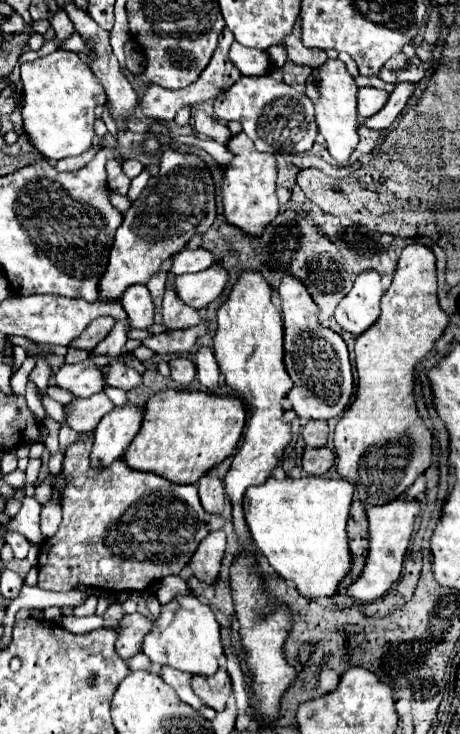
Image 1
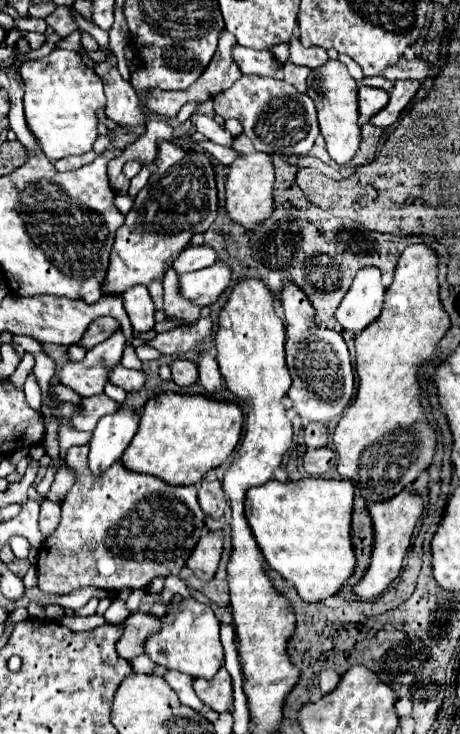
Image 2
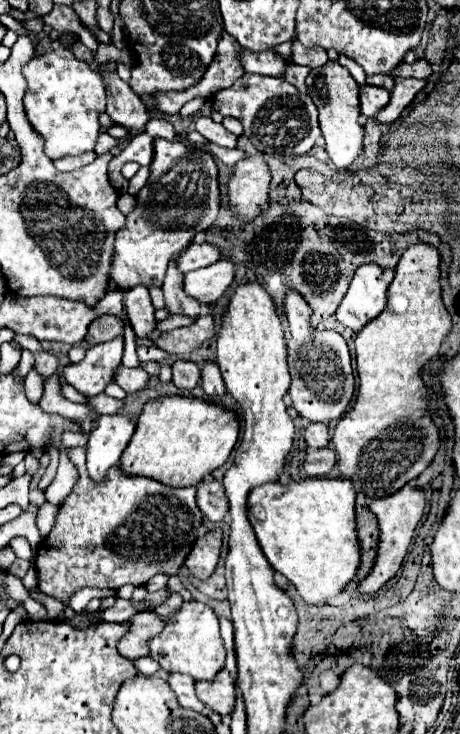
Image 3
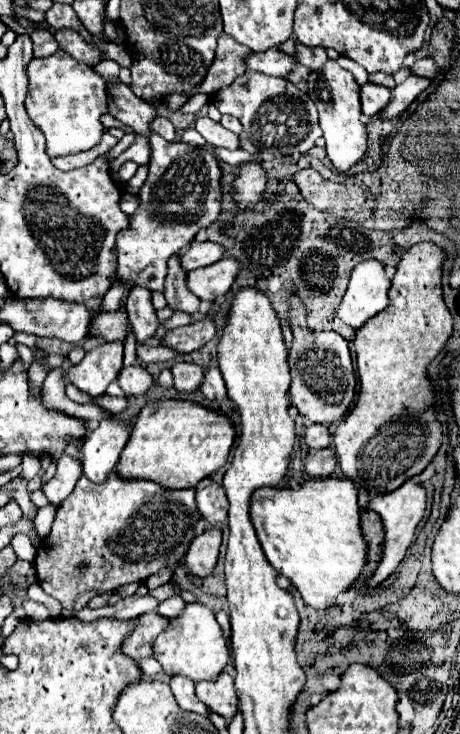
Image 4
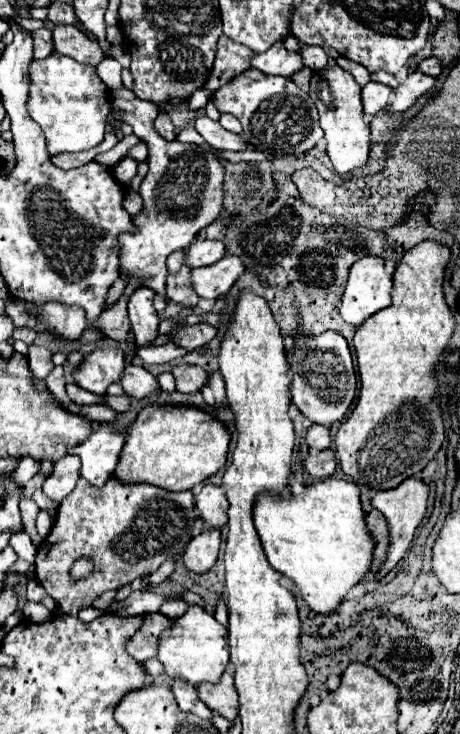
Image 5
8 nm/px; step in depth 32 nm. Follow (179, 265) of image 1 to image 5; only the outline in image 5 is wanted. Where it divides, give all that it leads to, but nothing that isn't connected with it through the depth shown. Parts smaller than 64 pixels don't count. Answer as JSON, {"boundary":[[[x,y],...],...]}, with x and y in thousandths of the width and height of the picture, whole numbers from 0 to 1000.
{"boundary":[[[435,327],[409,335],[404,360],[413,365],[457,362],[487,349],[491,349],[491,341],[487,341],[487,332],[478,332],[478,327]]]}

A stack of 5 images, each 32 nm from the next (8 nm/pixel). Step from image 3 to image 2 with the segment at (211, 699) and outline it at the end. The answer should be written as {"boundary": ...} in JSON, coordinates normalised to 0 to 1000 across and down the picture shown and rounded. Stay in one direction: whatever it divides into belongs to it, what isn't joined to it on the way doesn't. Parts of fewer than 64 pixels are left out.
{"boundary":[[[478,910],[474,918],[461,926],[422,926],[422,940],[430,946],[430,951],[457,962],[461,967],[470,967],[474,973],[496,970],[504,954],[509,954],[509,940],[504,940],[504,924],[496,918],[491,910]]]}

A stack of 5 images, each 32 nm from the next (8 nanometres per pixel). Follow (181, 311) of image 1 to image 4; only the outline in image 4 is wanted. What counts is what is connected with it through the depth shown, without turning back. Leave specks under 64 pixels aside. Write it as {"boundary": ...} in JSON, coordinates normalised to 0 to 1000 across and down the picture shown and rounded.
{"boundary":[[[391,346],[374,349],[365,354],[365,376],[361,376],[361,390],[357,390],[357,403],[361,403],[365,417],[374,417],[378,422],[422,428],[422,425],[430,425],[435,409],[426,403],[417,403],[417,398],[409,398],[404,376],[409,376],[409,371],[400,371],[391,365]]]}

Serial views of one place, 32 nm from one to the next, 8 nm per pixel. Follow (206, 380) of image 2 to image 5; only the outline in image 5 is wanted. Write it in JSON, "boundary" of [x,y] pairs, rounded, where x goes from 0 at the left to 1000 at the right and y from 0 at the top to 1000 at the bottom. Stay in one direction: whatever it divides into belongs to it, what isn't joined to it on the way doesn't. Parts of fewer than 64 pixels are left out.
{"boundary":[[[478,507],[457,510],[457,518],[443,526],[439,540],[443,540],[443,548],[457,556],[483,556],[487,553],[487,545],[491,545],[491,523],[487,523],[487,515],[478,512]]]}

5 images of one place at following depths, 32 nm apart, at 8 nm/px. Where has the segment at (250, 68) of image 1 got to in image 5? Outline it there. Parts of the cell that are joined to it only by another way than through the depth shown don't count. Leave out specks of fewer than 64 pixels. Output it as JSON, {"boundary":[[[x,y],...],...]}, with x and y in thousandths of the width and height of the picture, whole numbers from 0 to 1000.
{"boundary":[[[596,60],[583,65],[583,71],[557,74],[548,79],[548,93],[561,93],[574,101],[609,101],[609,104],[635,104],[652,93],[661,93],[657,76],[648,71],[626,71],[617,60]]]}

